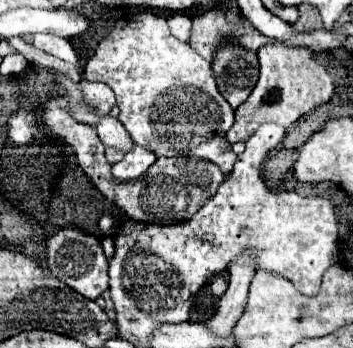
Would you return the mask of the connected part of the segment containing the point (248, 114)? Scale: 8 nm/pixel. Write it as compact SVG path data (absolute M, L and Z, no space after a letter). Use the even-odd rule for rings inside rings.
M279 42L265 44L259 48L257 56L261 62L259 82L251 96L235 110L235 126L229 130L231 142L249 140L255 130L265 122L275 122L281 126L291 126L309 110L329 102L335 86L327 70L311 58L309 48L293 48Z

